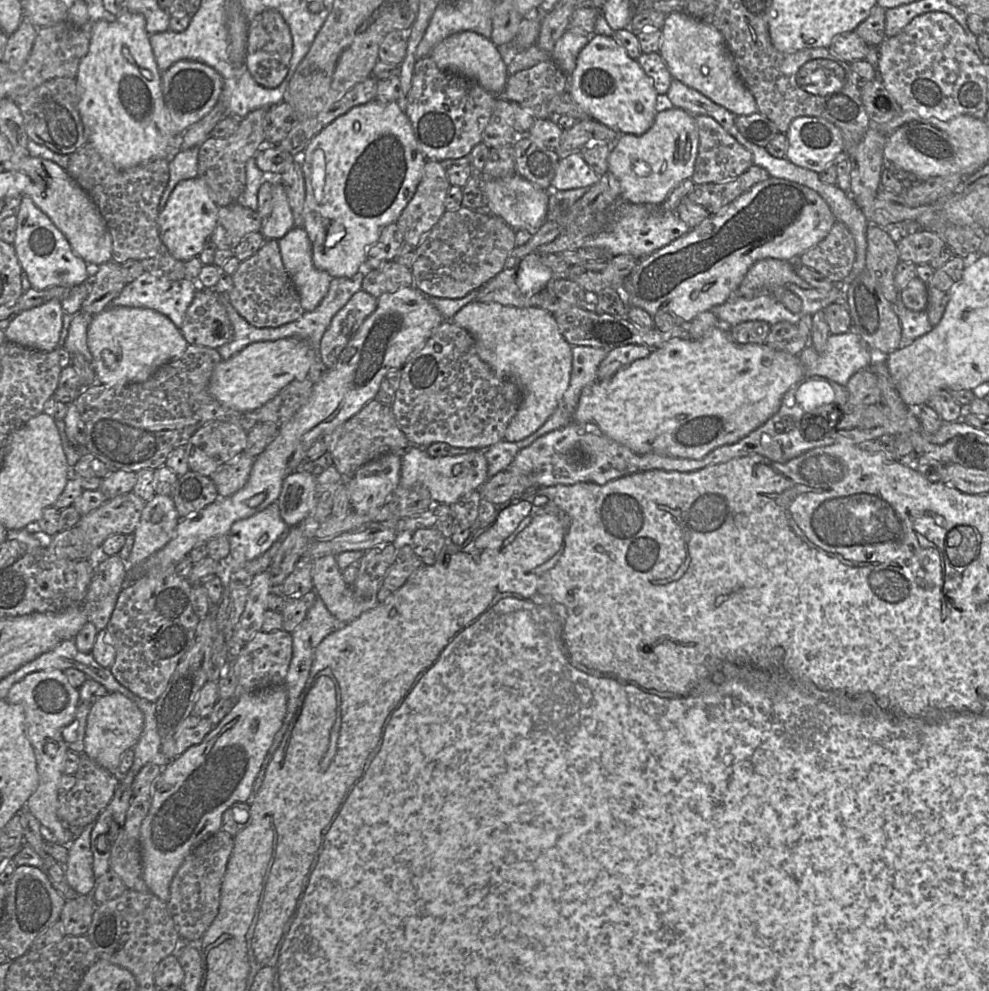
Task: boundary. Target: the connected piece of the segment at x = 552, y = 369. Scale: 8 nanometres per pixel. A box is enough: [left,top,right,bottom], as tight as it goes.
[451,300,573,442]

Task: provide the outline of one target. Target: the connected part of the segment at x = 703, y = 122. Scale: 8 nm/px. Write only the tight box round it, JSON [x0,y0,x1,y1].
[690,115,752,184]

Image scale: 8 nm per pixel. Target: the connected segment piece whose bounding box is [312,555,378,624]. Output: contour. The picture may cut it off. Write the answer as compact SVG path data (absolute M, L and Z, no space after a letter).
M335 555L312 560L312 580L313 590L340 624L350 623L378 604L376 599L362 599L354 593L344 581Z

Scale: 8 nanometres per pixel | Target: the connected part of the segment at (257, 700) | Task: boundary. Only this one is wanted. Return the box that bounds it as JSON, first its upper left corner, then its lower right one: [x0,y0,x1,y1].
[140,685,286,902]

